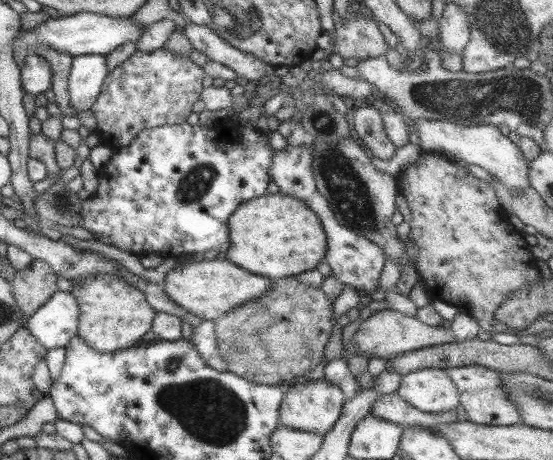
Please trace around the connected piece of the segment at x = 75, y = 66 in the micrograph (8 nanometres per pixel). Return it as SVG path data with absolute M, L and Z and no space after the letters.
M86 54L72 57L66 93L75 114L92 108L107 73L105 55Z

